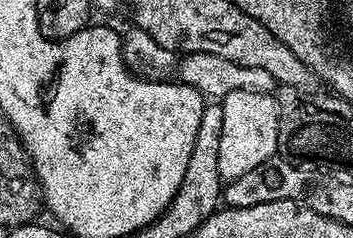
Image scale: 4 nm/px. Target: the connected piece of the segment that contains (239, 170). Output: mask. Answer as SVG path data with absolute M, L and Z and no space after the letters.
M234 89L219 100L222 109L222 137L218 141L218 173L227 181L242 177L273 158L278 151L278 121L280 104L275 94L250 89Z

